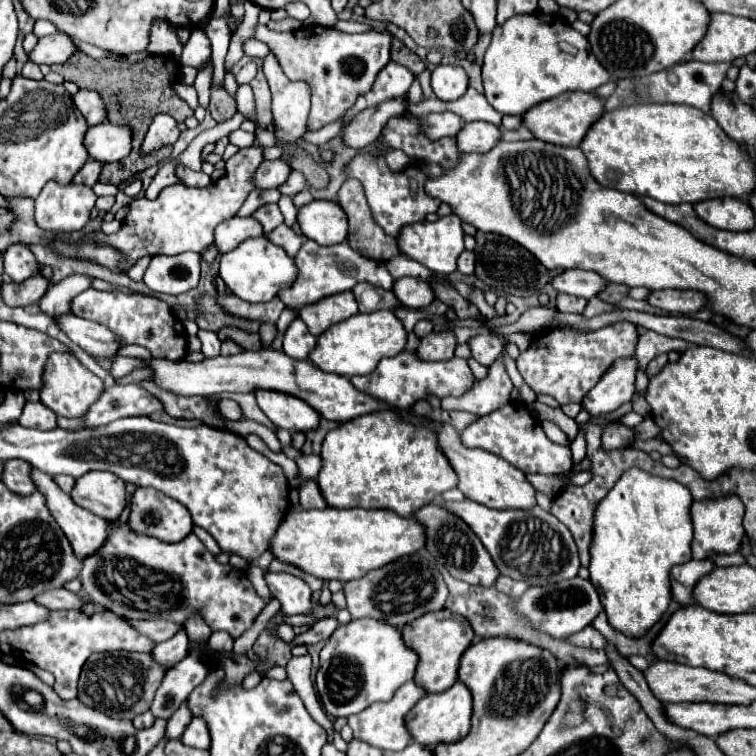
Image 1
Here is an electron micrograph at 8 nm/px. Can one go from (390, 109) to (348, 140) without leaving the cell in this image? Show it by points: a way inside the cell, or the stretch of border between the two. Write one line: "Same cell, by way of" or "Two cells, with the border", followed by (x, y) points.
Same cell, by way of (374, 133)

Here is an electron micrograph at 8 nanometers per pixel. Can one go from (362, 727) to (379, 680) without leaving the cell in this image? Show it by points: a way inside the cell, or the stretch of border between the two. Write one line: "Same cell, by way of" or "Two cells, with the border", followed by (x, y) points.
Two cells, with the border (347, 718), (366, 710), (375, 702), (390, 702), (391, 698), (394, 698), (395, 692), (405, 682), (410, 682), (413, 679)

